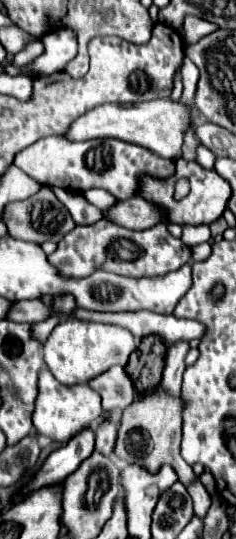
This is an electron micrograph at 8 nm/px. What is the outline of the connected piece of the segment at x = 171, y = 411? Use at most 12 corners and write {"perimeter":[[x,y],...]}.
{"perimeter":[[161,386],[123,410],[115,454],[159,470],[181,458],[183,400]]}

